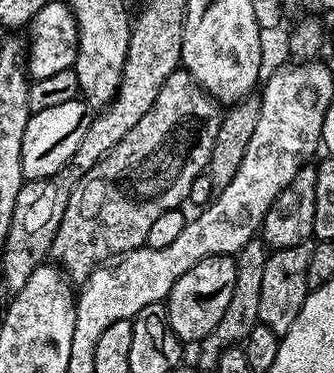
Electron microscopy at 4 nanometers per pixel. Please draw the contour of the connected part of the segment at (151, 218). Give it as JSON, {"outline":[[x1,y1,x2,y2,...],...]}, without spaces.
{"outline":[[184,68,171,72,171,76,163,80,163,88,159,88,155,104,147,108,147,116,143,116,143,120,139,120,139,124,135,124,135,128,131,128,131,132,127,132,127,136,123,136,123,140,111,148,109,155,99,160,99,164,95,164,87,176,83,176,67,200,51,254,54,259,58,258,56,261,60,269,74,283,84,283,98,266,124,256,130,250,141,249,147,243,151,224,155,224,163,212,176,210,182,205,180,202,192,192,197,177,200,174,202,177,208,171,222,113,219,103]]}

